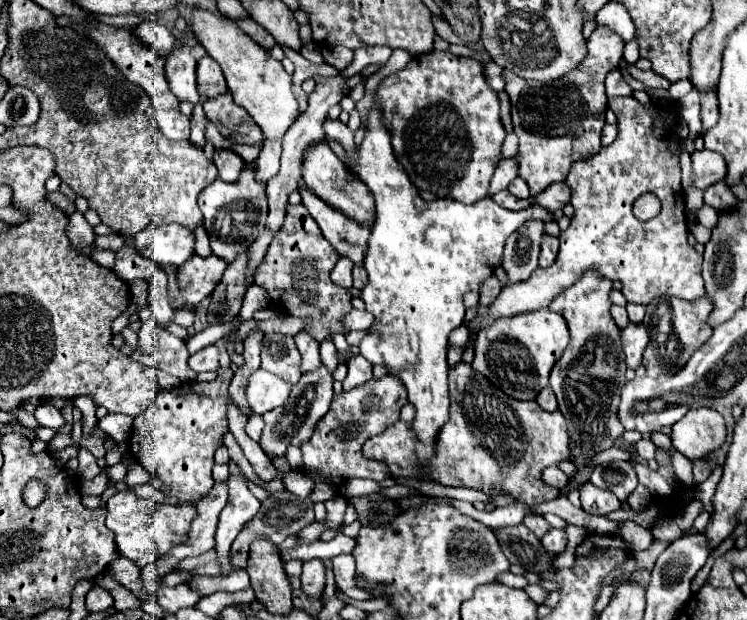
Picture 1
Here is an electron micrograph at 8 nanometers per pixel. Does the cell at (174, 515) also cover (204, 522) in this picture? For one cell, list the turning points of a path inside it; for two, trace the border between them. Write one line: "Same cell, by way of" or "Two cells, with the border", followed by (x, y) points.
Two cells, with the border (156, 563), (158, 558), (164, 557), (164, 554), (167, 554), (173, 547), (188, 541), (189, 527), (191, 527), (193, 519), (197, 516), (195, 505)

